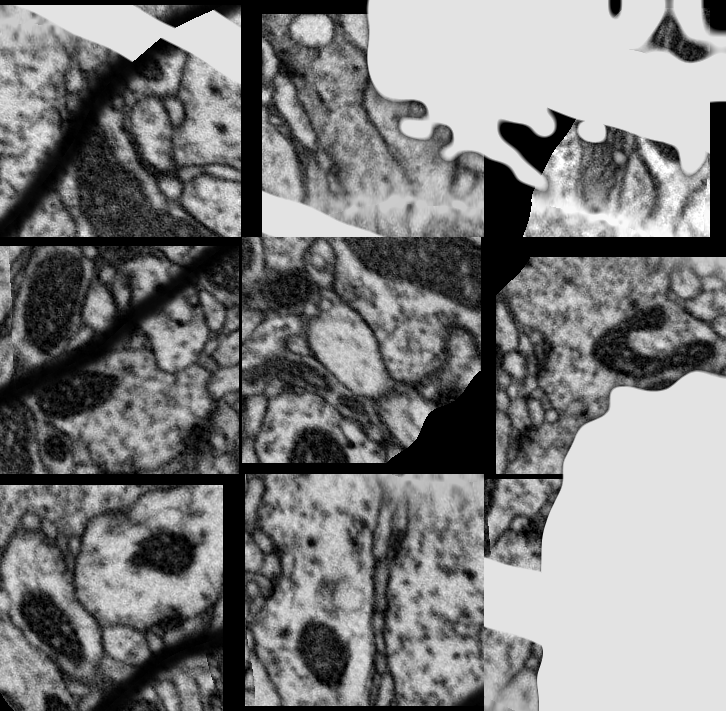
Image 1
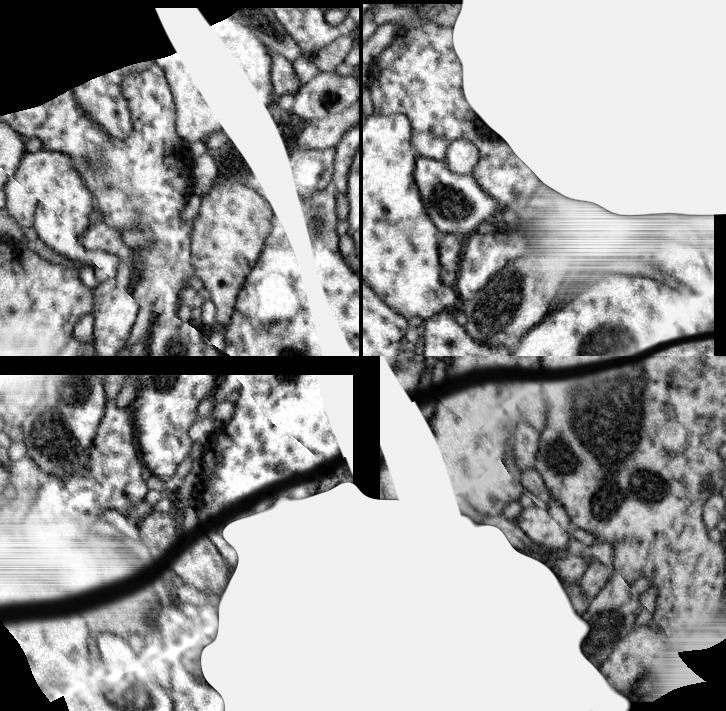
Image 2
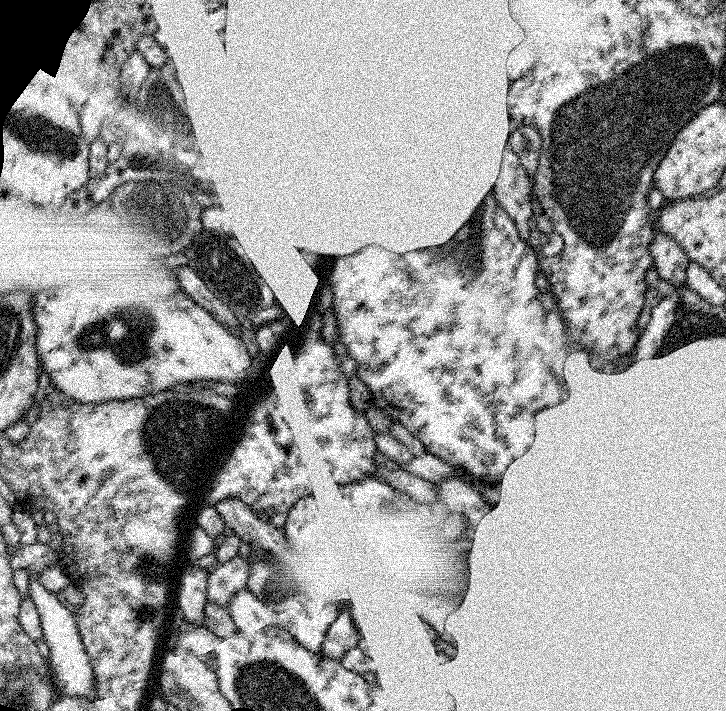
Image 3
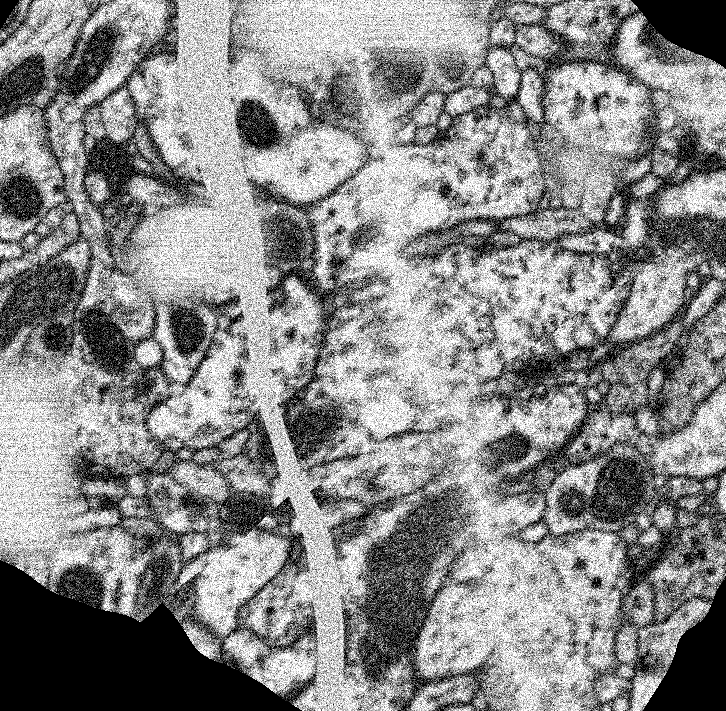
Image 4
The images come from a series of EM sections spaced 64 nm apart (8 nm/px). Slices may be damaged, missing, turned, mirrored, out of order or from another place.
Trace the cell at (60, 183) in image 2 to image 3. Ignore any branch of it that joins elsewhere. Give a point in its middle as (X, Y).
(694, 162)

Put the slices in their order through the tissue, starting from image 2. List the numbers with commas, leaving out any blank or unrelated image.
2, 4, 1, 3

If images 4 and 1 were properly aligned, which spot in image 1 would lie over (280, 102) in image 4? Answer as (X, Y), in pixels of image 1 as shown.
(155, 517)

